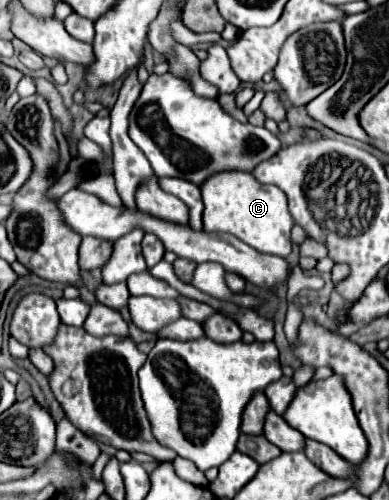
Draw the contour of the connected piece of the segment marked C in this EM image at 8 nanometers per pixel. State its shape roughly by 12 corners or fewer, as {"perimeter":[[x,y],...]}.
{"perimeter":[[246,172],[208,178],[204,232],[292,254],[286,194]]}

